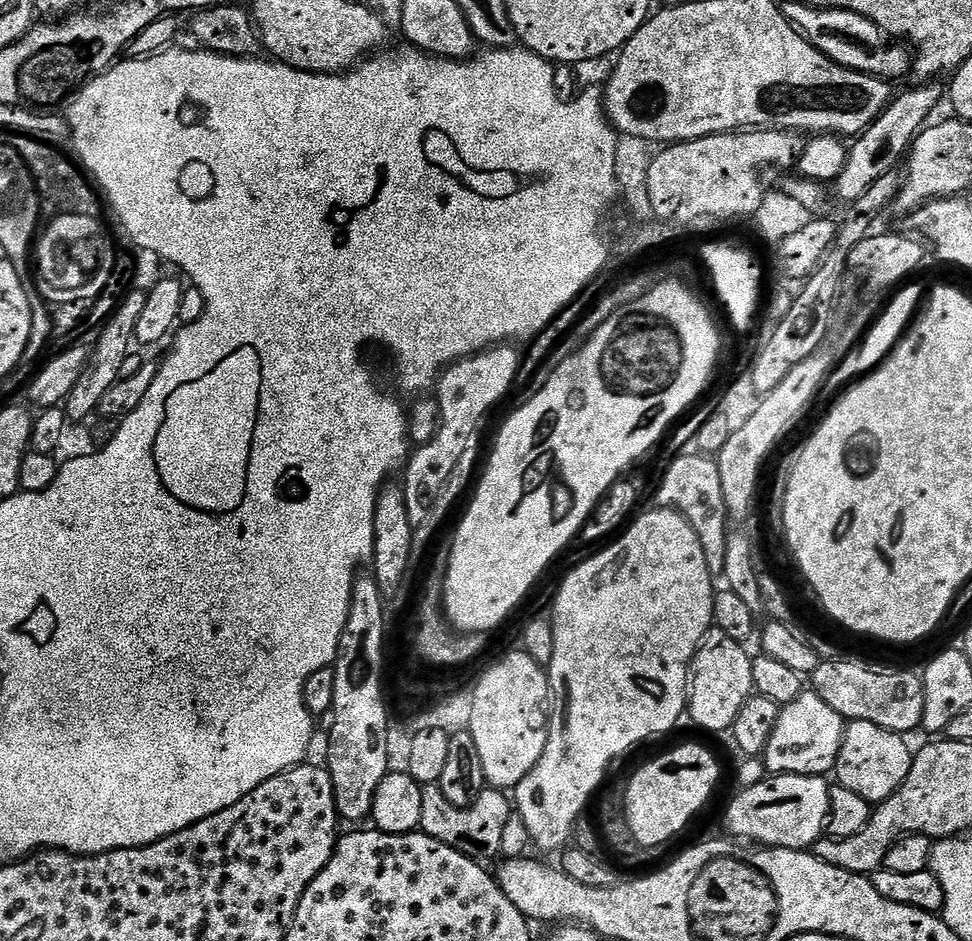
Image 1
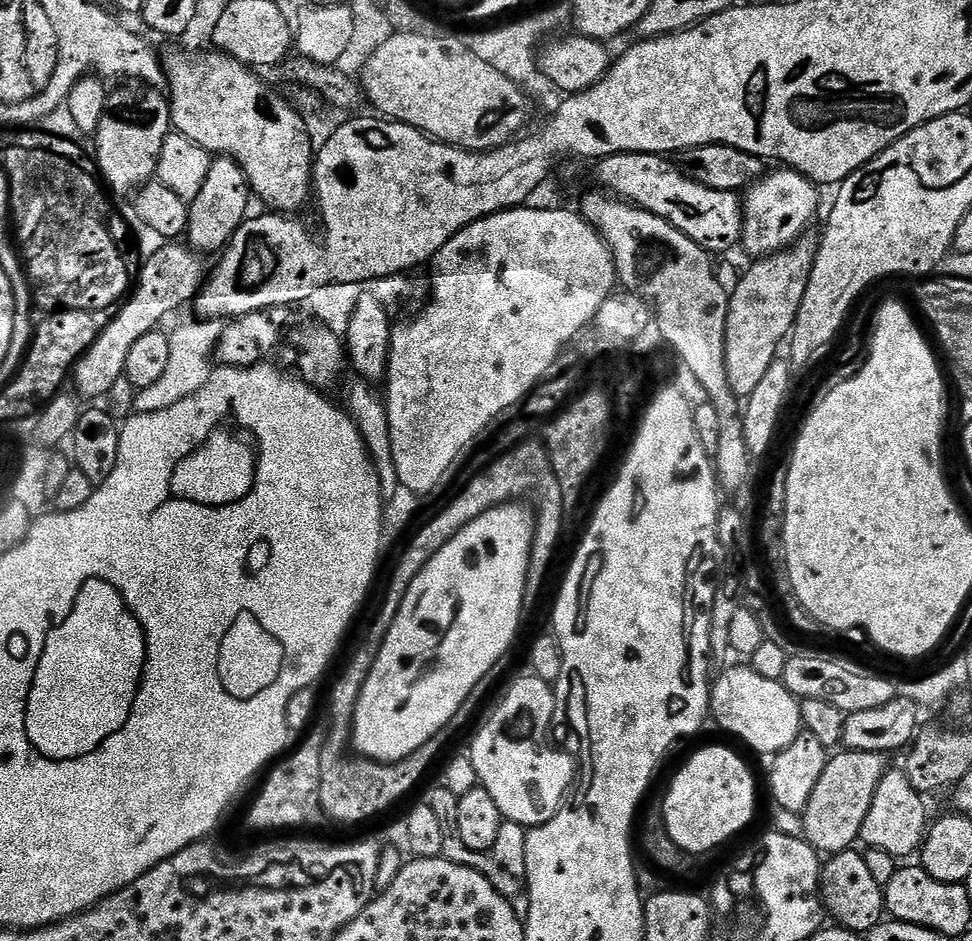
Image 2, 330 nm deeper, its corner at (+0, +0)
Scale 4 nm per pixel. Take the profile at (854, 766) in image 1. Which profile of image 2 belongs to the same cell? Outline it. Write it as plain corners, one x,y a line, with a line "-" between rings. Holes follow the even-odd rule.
889,770
884,773
882,782
878,782
878,790
874,790
874,802
870,802
870,814
866,814
866,822
862,822
859,843
865,849
886,850
886,854
903,858
915,857
919,853
924,837
930,827
928,808
924,805
925,797
914,786
910,786
910,778
903,770

